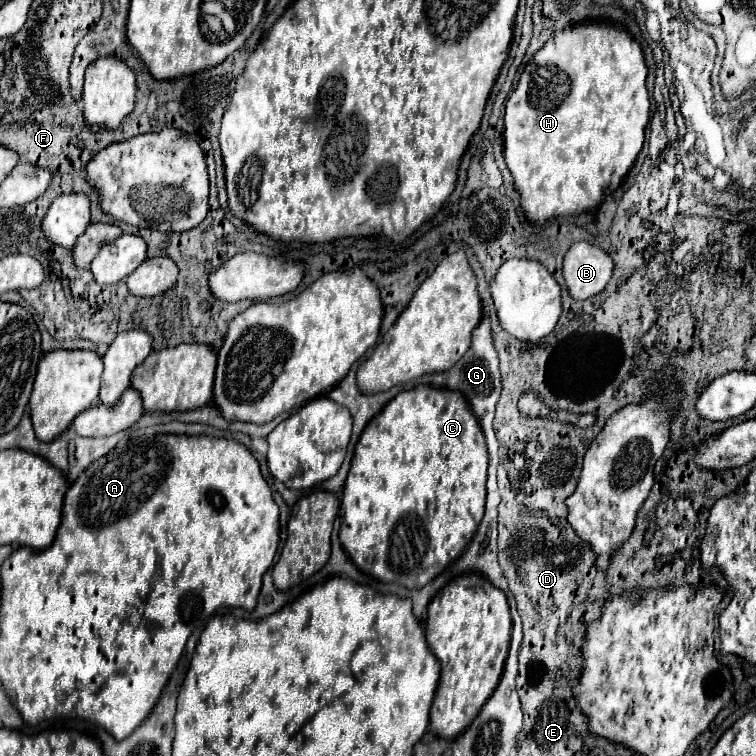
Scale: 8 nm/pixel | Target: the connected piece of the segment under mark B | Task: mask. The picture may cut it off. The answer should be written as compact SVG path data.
M588 242L570 246L562 266L570 296L574 300L586 300L600 294L612 276L612 266L612 258Z

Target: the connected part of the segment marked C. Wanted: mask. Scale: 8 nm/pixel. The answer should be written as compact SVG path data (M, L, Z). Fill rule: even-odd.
M416 386L390 400L362 432L344 484L340 542L352 562L382 582L422 588L470 544L486 504L488 450L480 422L460 392Z

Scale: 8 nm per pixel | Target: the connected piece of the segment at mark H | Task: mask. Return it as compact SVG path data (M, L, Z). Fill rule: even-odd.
M580 24L580 26L566 28L564 32L556 34L550 44L546 42L544 48L540 52L536 52L536 56L528 62L528 66L524 68L524 72L520 76L516 90L512 92L512 96L506 102L504 158L506 158L506 164L512 172L514 188L520 192L520 204L522 204L522 210L524 210L530 224L542 226L544 222L548 222L554 216L578 216L582 212L594 210L604 200L604 196L608 196L620 188L624 176L628 174L628 170L636 162L636 156L644 144L644 130L646 130L646 124L650 118L650 100L648 100L648 90L646 90L646 76L648 76L648 68L644 64L642 48L630 38L630 34L626 30L616 28L616 26L604 26L604 24Z

